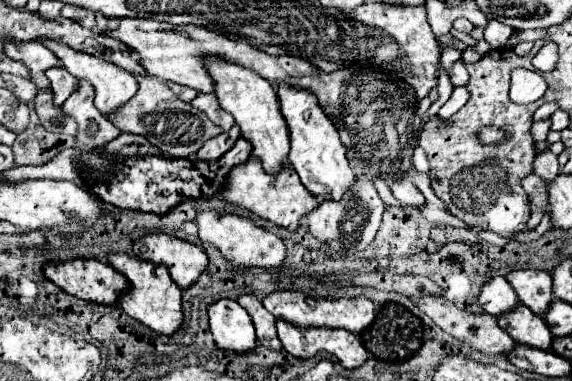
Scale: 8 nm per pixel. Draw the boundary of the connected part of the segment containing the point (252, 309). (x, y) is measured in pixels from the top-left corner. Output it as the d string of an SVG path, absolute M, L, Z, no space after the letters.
M241 295L237 299L237 303L251 315L253 325L257 329L259 345L263 345L267 349L281 349L281 341L279 341L277 329L275 329L275 317L271 317L271 313L261 305L261 301L253 295Z

